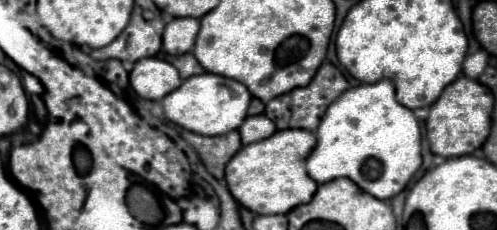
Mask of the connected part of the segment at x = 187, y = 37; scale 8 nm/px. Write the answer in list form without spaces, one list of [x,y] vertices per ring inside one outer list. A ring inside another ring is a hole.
[[[174,18],[166,24],[162,36],[162,48],[168,54],[186,54],[194,48],[200,22],[196,18]]]

